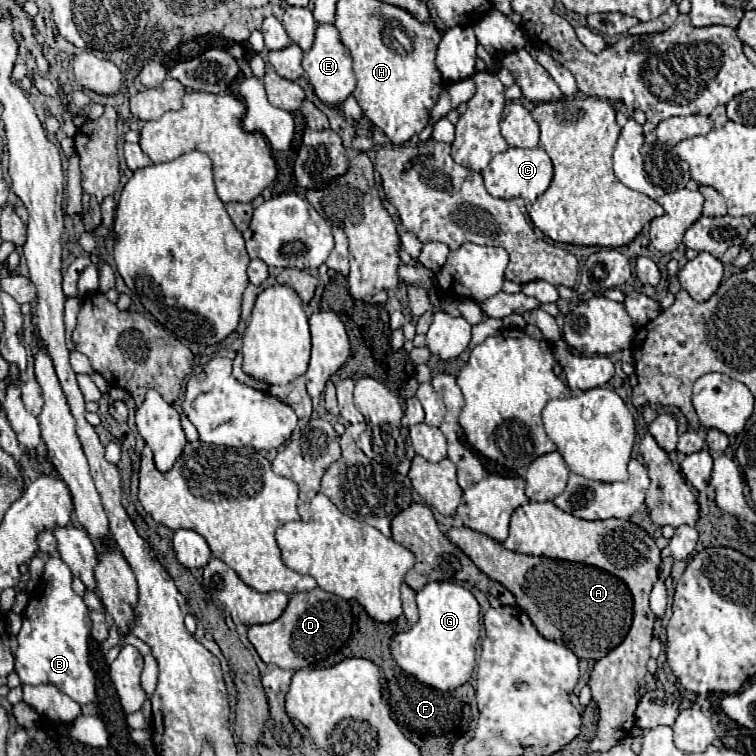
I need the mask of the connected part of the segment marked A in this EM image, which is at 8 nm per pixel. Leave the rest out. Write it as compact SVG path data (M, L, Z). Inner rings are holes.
M469 527L451 529L447 537L487 577L499 581L515 595L517 605L529 615L545 639L565 643L579 659L597 661L627 637L633 621L633 597L627 585L615 575L583 563L521 555Z

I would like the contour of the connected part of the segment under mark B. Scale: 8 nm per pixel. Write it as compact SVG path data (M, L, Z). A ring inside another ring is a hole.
M49 557L45 561L45 571L29 599L29 605L23 611L23 627L17 635L17 657L15 657L15 671L23 685L55 685L61 693L69 695L79 705L87 705L95 701L95 675L89 667L89 629L91 621L87 615L87 607L83 599L71 587L73 575L69 567L59 557Z

